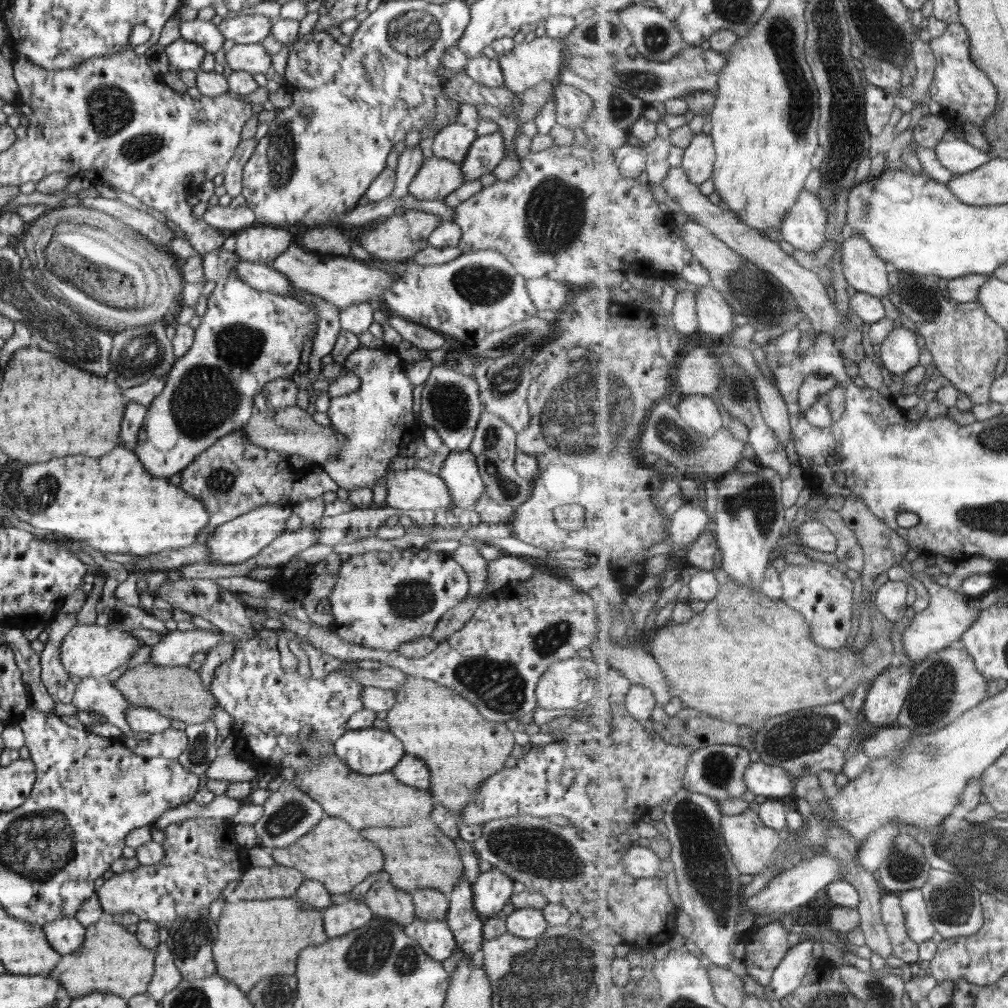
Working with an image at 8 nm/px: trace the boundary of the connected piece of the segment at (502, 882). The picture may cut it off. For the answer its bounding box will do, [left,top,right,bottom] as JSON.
[472,869,514,919]

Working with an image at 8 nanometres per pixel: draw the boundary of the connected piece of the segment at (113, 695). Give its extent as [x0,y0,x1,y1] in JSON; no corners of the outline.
[72,678,134,736]

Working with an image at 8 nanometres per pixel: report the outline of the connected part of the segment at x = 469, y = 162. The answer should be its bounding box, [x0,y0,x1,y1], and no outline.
[461,132,506,184]

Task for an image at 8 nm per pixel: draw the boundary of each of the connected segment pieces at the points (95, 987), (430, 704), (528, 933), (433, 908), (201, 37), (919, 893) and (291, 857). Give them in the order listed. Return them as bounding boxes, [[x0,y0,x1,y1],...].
[[47,918,156,1000],[385,675,514,824],[505,908,550,939],[413,888,449,922],[179,19,229,54],[900,889,939,944],[272,815,384,895]]

